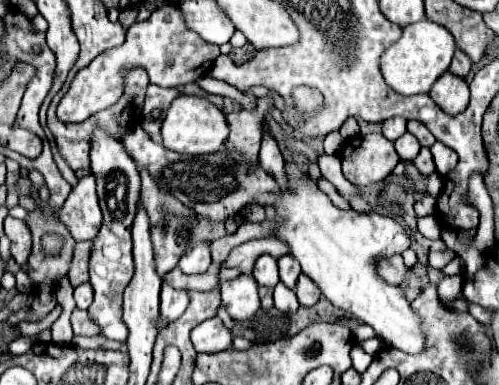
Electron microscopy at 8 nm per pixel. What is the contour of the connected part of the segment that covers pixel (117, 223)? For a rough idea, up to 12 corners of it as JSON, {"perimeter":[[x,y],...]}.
{"perimeter":[[100,127],[90,169],[104,221],[92,241],[88,313],[126,341],[122,293],[134,275],[130,227],[140,175]]}

